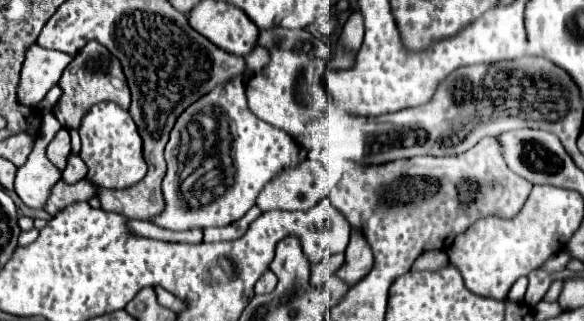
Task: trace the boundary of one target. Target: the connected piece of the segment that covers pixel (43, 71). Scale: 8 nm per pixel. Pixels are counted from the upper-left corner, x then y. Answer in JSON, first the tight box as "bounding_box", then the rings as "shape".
{"bounding_box":[18,44,74,106],"shape":[[[38,44],[28,48],[24,66],[22,66],[22,80],[18,98],[28,106],[38,106],[48,90],[56,86],[62,78],[62,72],[74,60],[70,54],[62,54],[58,50],[46,50]]]}

